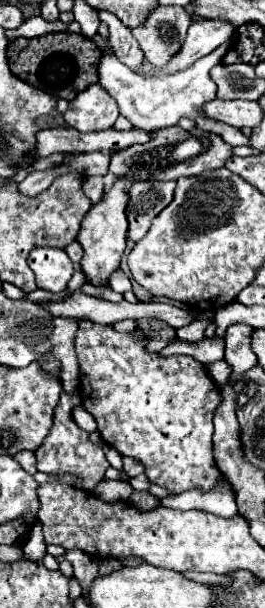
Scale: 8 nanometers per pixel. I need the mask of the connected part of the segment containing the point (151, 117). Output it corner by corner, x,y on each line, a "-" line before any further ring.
233,39
225,41
223,45
219,45
215,51
211,51
207,57
201,57
199,61
195,61
195,65
191,65
191,69
185,69
183,73
175,73
175,75
167,75
167,77
159,77
159,79
147,79
135,71
131,71
127,65
123,65
115,55
103,55
103,65
99,65
99,83
113,93
113,99
119,105
119,111
123,117
127,117
135,127
143,129
143,131
155,131
155,129
163,129
163,127
171,127
177,125
177,121
181,117
193,119
197,129
209,131
209,133
217,133
223,137
223,141
231,147
235,145
247,145
247,137
235,129
229,127
221,121
213,121
211,117
207,117
203,113
205,103
215,99
217,93
217,85
211,81
209,71
221,63
223,55
229,51

